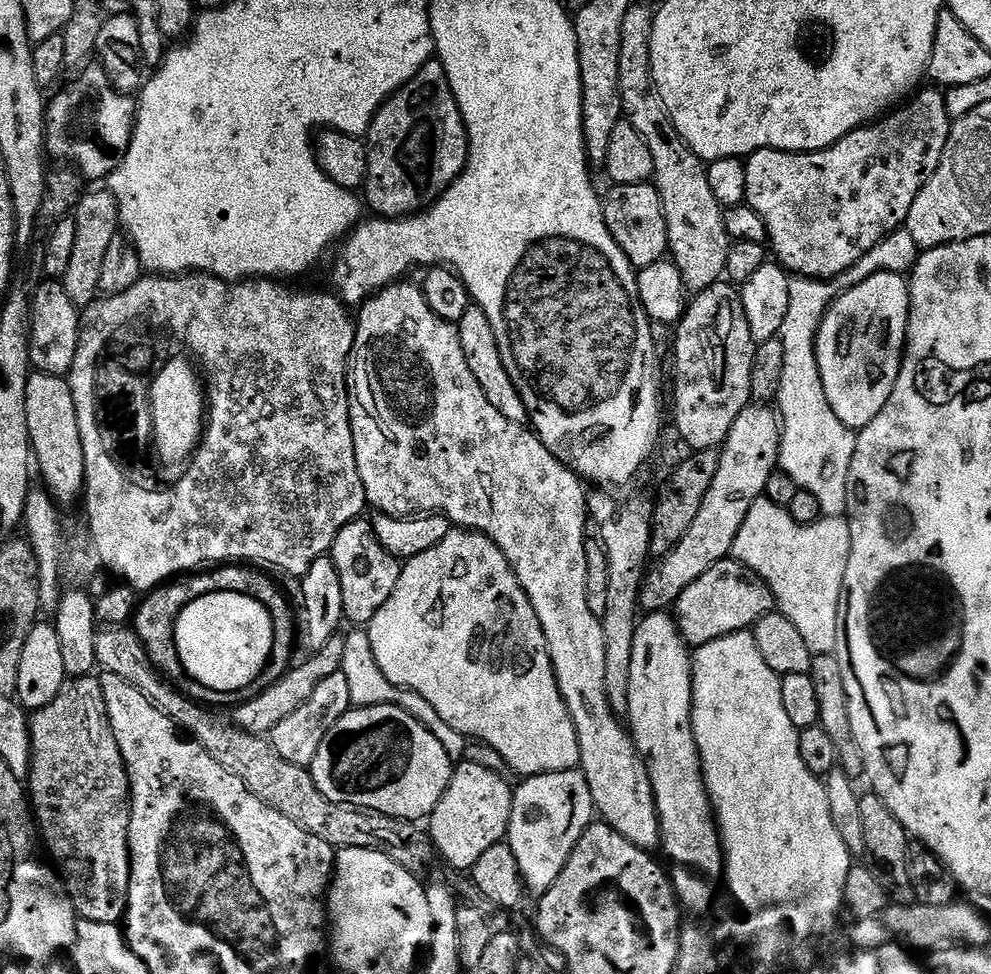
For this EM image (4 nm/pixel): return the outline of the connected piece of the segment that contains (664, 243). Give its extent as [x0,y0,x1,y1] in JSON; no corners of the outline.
[603,183,669,270]

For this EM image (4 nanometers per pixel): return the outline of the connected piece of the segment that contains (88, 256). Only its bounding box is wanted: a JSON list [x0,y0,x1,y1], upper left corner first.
[62,191,121,309]

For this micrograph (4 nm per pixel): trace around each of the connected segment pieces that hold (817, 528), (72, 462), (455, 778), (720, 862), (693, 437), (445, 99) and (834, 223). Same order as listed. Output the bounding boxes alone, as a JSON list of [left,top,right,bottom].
[[732,498,852,655],[26,371,84,501],[426,763,513,870],[627,612,724,912],[674,282,757,452],[366,62,468,218],[744,86,954,280]]

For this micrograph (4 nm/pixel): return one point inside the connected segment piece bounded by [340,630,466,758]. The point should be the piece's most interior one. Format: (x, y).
(368, 685)

